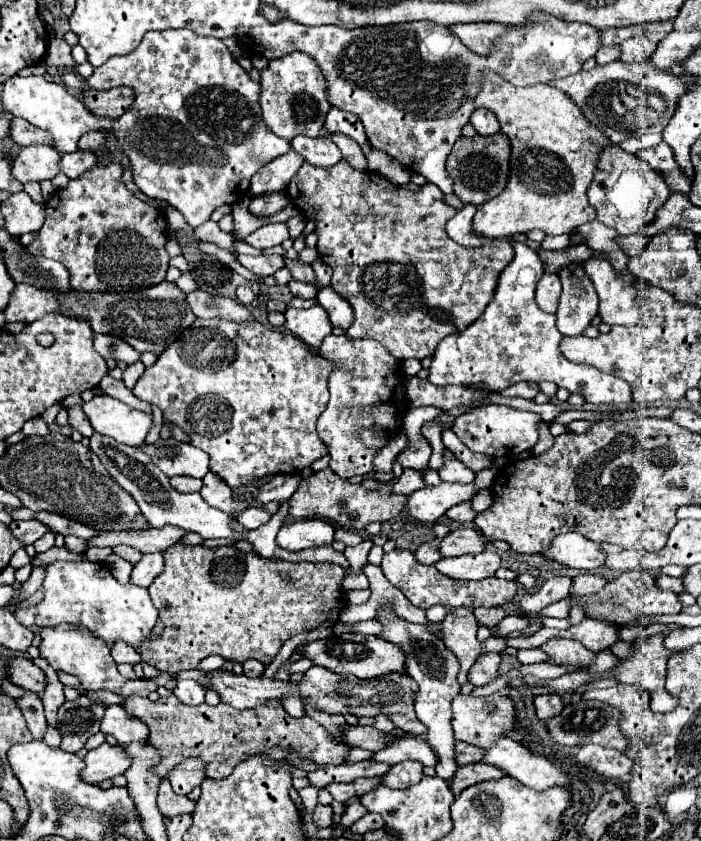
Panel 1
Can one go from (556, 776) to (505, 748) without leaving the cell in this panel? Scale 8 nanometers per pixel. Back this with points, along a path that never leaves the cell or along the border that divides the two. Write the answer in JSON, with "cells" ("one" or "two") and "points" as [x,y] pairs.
{"cells":"one","points":[[528,764]]}

